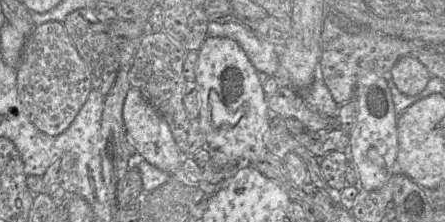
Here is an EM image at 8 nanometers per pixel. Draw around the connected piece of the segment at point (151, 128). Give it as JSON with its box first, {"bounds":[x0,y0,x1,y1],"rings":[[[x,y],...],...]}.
{"bounds":[123,88,185,175],"rings":[[[130,88],[126,95],[123,105],[123,121],[127,136],[137,153],[146,162],[170,175],[181,171],[185,156],[179,151],[169,125],[137,88]]]}

